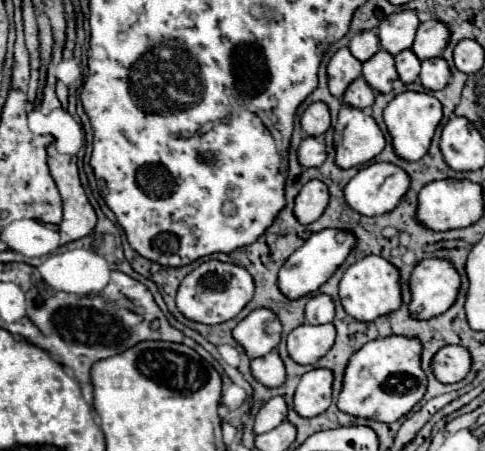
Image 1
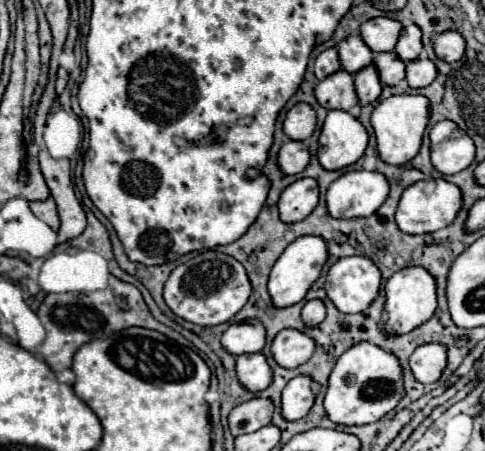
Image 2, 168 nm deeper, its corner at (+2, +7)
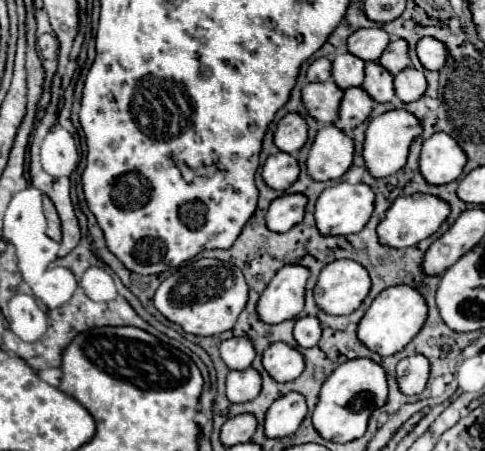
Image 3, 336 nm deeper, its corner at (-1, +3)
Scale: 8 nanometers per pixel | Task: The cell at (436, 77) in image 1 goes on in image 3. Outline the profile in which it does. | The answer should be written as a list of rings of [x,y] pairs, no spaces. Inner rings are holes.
[[[415,67],[403,69],[401,73],[395,75],[395,93],[405,103],[417,101],[419,97],[423,97],[425,89],[427,89],[427,79],[425,79],[423,71],[419,71]]]

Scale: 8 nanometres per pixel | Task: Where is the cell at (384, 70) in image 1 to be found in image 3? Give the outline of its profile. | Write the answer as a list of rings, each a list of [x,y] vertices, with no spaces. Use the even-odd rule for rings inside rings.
[[[363,87],[345,89],[345,97],[341,101],[339,121],[335,121],[335,125],[339,129],[351,131],[369,117],[371,109],[373,109],[373,99],[369,97],[369,93]]]

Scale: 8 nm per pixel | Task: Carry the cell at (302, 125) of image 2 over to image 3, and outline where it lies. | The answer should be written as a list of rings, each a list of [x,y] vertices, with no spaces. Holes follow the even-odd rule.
[[[287,113],[277,125],[273,141],[281,151],[295,153],[305,145],[307,131],[309,131],[309,125],[299,113]]]

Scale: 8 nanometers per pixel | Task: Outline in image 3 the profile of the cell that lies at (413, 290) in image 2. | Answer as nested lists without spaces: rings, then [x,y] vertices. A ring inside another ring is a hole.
[[[393,285],[375,297],[375,301],[371,303],[365,317],[359,323],[357,335],[369,349],[377,351],[379,355],[393,355],[405,349],[405,345],[421,331],[425,321],[427,321],[425,297],[411,285]]]

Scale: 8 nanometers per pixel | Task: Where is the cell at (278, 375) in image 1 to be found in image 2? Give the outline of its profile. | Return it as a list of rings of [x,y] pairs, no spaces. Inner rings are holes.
[[[262,353],[240,355],[236,359],[236,377],[248,391],[262,391],[272,383],[272,369]]]

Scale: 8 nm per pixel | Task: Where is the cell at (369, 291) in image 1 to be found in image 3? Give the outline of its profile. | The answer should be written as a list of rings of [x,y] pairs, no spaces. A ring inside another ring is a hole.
[[[353,259],[329,263],[315,285],[315,303],[329,315],[349,315],[367,297],[371,277],[367,269]]]

